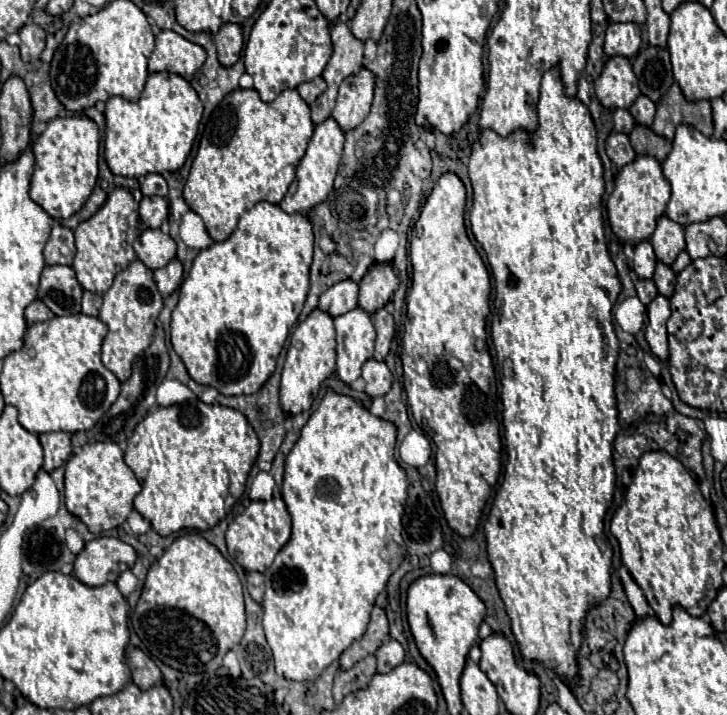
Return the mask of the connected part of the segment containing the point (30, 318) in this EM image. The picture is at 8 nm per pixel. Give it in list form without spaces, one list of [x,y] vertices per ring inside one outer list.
[[[35,300],[35,302],[31,302],[31,304],[27,306],[25,318],[27,318],[27,324],[45,322],[45,320],[51,320],[51,318],[53,318],[53,312],[51,312],[41,300]]]

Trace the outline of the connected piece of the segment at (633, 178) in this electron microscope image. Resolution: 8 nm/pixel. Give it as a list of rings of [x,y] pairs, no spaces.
[[[637,156],[635,162],[621,168],[615,180],[615,190],[607,200],[609,224],[613,234],[619,238],[619,242],[635,246],[637,242],[647,240],[653,234],[659,216],[665,214],[669,196],[671,196],[671,186],[665,180],[661,172],[661,164],[655,158]]]

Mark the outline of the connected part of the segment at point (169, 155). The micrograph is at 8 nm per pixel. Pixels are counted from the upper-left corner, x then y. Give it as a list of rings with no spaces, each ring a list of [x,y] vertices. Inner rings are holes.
[[[169,72],[149,74],[145,90],[137,102],[119,96],[109,98],[105,104],[105,160],[109,170],[127,178],[179,170],[193,148],[201,114],[203,102],[191,84]]]

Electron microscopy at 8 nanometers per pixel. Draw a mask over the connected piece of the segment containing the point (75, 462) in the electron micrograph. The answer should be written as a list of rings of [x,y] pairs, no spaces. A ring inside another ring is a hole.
[[[115,442],[85,444],[65,464],[65,506],[93,534],[121,526],[133,512],[133,500],[139,492],[141,484],[125,464],[123,452]]]

